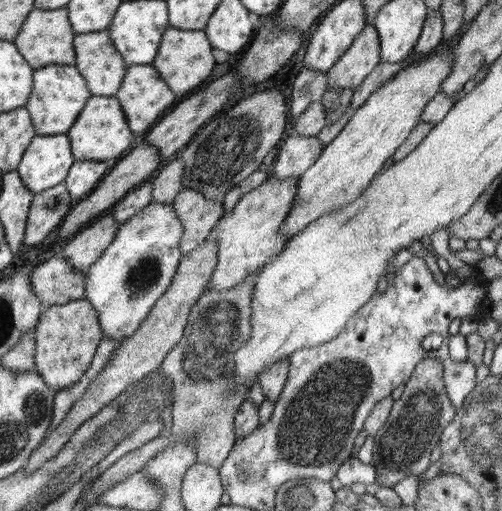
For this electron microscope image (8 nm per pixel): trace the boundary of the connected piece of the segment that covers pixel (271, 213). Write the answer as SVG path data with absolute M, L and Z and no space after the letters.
M271 175L263 184L244 194L214 226L209 239L217 239L218 261L210 278L207 290L225 292L239 286L247 276L259 274L265 264L279 254L287 244L287 239L280 237L281 225L291 212L300 177L279 180Z

